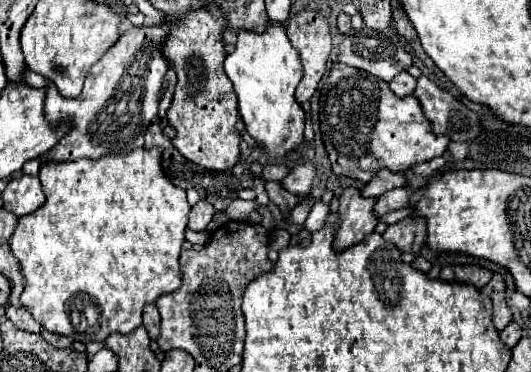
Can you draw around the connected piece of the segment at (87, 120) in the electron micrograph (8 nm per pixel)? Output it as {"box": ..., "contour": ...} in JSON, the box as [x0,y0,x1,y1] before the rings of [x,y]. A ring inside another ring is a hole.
{"box":[26,26,168,160],"contour":[[[132,26],[130,30],[126,30],[118,42],[92,66],[92,72],[86,76],[84,80],[84,90],[78,98],[62,98],[62,94],[58,94],[58,88],[42,78],[40,74],[34,74],[32,70],[26,68],[26,84],[34,86],[34,88],[46,88],[46,118],[56,124],[60,120],[74,120],[74,130],[64,136],[58,146],[54,146],[50,152],[44,154],[46,160],[78,160],[78,158],[94,158],[98,160],[104,154],[126,154],[134,148],[144,146],[144,132],[146,126],[150,124],[150,120],[156,116],[158,112],[158,98],[160,98],[160,88],[162,88],[162,78],[168,70],[168,60],[162,54],[162,46],[164,40],[168,38],[168,30],[166,26]]]}

